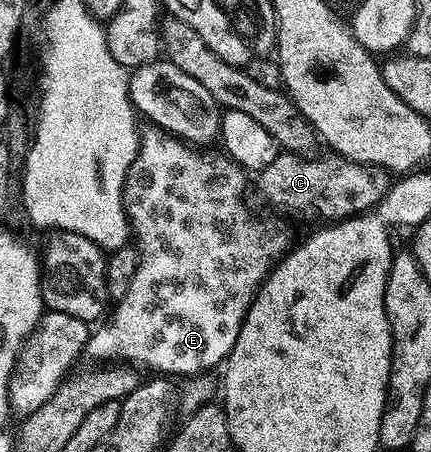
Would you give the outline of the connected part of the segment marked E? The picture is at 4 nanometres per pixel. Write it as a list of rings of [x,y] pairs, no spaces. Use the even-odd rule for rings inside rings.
[[[149,125],[140,136],[140,147],[136,149],[136,158],[132,161],[132,167],[128,169],[128,176],[124,180],[124,213],[128,215],[128,224],[131,237],[134,239],[136,251],[140,253],[138,268],[134,272],[134,280],[130,280],[130,288],[126,296],[122,296],[116,303],[116,311],[112,314],[112,322],[105,326],[97,325],[91,331],[86,347],[87,357],[100,358],[96,360],[121,360],[126,364],[141,362],[144,366],[150,366],[164,376],[172,374],[184,374],[183,376],[200,376],[211,366],[219,367],[228,357],[228,353],[234,348],[234,340],[238,340],[238,332],[244,323],[246,312],[250,304],[260,291],[263,284],[272,273],[278,260],[283,259],[290,243],[280,235],[280,226],[276,222],[259,222],[248,211],[244,203],[244,189],[248,182],[246,172],[237,162],[223,152],[208,150],[212,148],[197,148],[189,144],[183,138],[176,137],[172,133],[161,129],[159,126]]]

